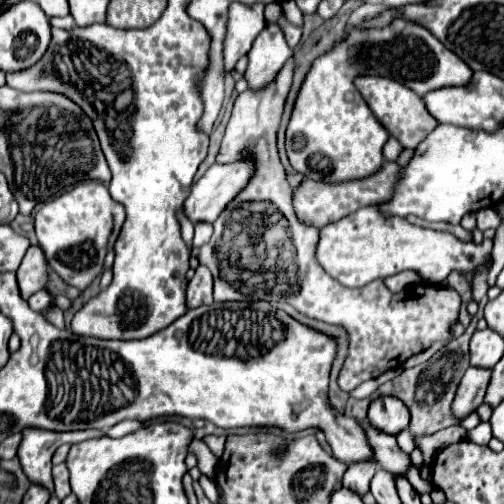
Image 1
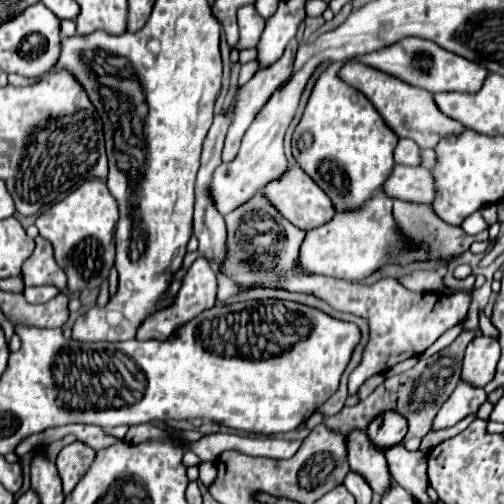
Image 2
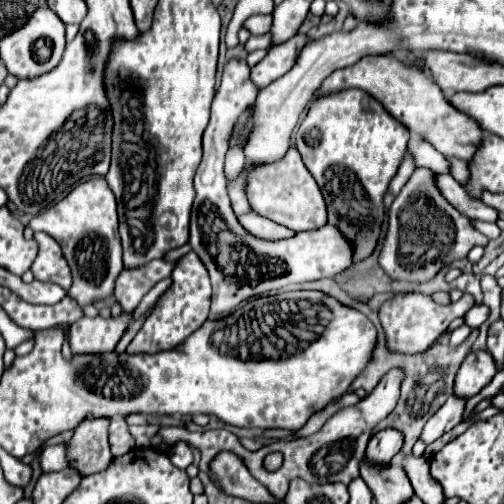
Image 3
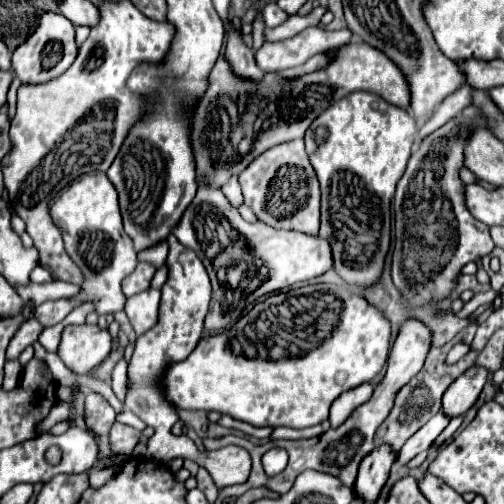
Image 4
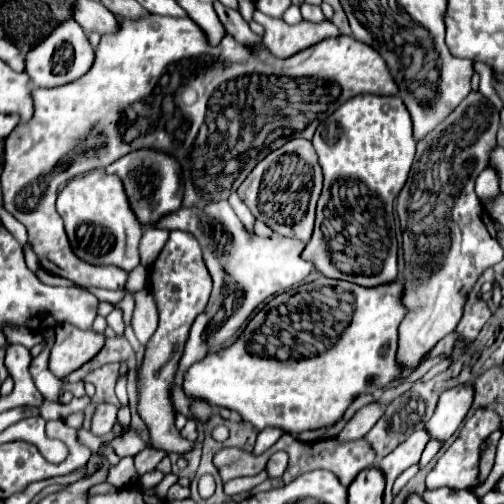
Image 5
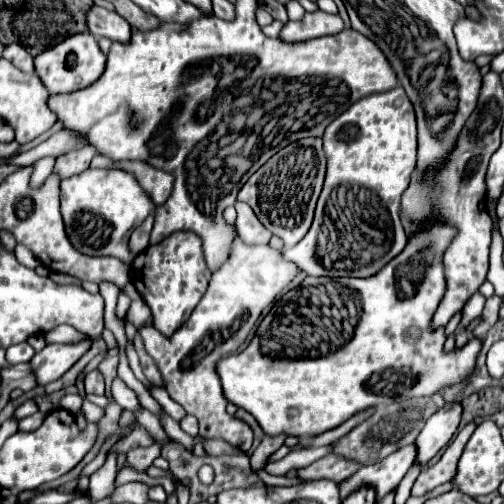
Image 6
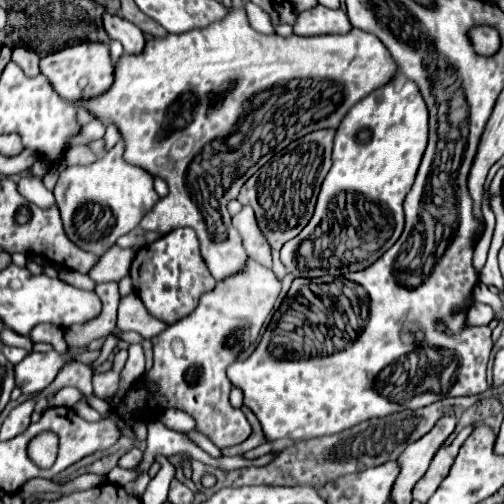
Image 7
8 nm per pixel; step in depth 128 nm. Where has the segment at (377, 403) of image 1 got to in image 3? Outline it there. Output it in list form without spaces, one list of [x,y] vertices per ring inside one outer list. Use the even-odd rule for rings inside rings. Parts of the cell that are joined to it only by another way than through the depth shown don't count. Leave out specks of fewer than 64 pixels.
[[[382,430],[378,434],[372,436],[372,440],[368,442],[366,448],[366,460],[370,464],[378,464],[378,466],[388,466],[388,462],[392,460],[392,456],[396,456],[402,448],[402,436],[396,430]]]

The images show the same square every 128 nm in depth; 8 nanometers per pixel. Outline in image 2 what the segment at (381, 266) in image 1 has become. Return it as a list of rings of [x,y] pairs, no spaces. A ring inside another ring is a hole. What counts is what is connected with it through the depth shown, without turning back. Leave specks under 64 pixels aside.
[[[380,190],[368,202],[364,212],[344,212],[344,216],[334,216],[324,226],[306,232],[296,258],[296,270],[308,274],[320,274],[330,278],[366,278],[382,264],[410,264],[412,260],[424,260],[426,252],[410,248],[400,238],[394,218],[392,218],[392,198]]]

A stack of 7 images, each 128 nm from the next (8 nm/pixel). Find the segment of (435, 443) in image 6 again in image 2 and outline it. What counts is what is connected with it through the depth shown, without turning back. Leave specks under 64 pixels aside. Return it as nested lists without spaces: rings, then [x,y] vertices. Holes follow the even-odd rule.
[[[476,336],[466,348],[460,380],[474,388],[484,388],[494,378],[498,358],[500,358],[498,340]]]

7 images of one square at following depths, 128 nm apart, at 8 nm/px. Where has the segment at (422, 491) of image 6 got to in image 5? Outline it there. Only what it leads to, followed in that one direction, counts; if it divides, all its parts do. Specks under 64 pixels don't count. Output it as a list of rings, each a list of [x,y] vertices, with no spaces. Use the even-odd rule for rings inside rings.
[[[478,410],[470,420],[466,420],[460,434],[458,434],[458,438],[438,458],[436,466],[426,476],[426,488],[434,490],[434,488],[448,486],[448,488],[454,488],[454,490],[462,490],[462,488],[476,486],[478,484],[478,450],[480,450],[480,444],[494,430],[498,430],[498,426],[500,426],[500,418],[494,412],[488,412],[488,410]]]

